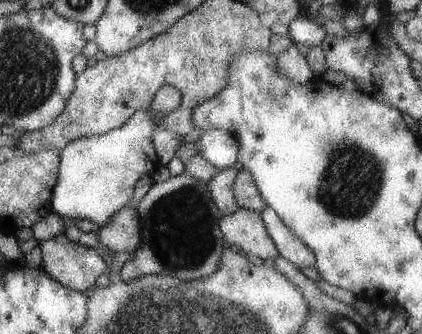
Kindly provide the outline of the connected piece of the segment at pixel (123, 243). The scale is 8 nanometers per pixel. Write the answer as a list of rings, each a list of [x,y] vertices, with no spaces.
[[[129,204],[111,217],[111,220],[103,225],[97,232],[99,242],[104,248],[109,248],[113,252],[135,252],[141,244],[139,215],[135,204]]]

